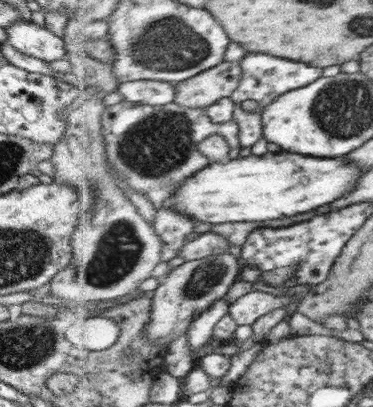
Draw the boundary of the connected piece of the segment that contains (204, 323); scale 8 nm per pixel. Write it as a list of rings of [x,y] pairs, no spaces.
[[[219,299],[210,306],[209,310],[193,321],[187,332],[193,352],[198,351],[209,339],[214,338],[214,328],[225,315],[229,314],[230,304],[226,299]]]

